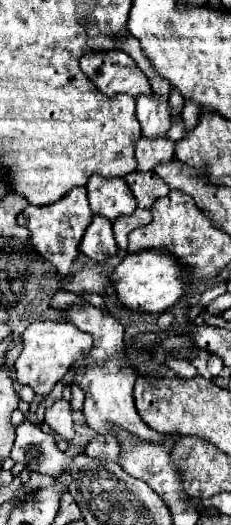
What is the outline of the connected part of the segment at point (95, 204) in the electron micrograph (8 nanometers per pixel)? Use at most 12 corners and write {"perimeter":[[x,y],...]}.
{"perimeter":[[94,176],[88,188],[92,214],[116,220],[132,214],[128,184]]}

